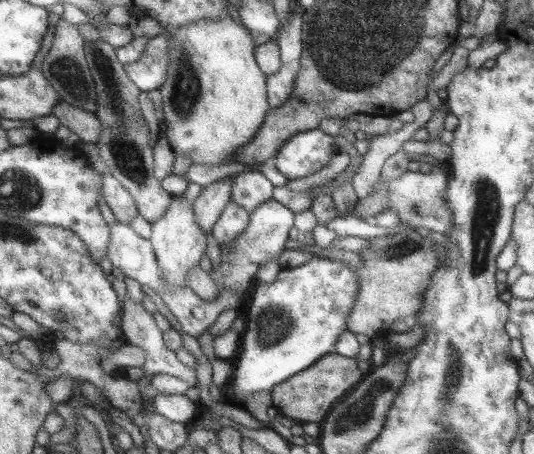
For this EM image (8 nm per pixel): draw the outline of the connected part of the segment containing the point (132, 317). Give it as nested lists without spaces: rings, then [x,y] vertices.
[[[127,296],[123,299],[123,315],[121,316],[119,326],[125,339],[130,344],[137,345],[145,351],[145,360],[139,366],[144,376],[152,376],[154,373],[165,373],[185,381],[189,387],[195,387],[196,378],[194,368],[192,370],[192,367],[186,367],[186,365],[180,363],[180,360],[175,356],[175,352],[168,351],[164,347],[164,342],[161,338],[162,332],[154,323],[152,316],[141,305],[134,303]]]

